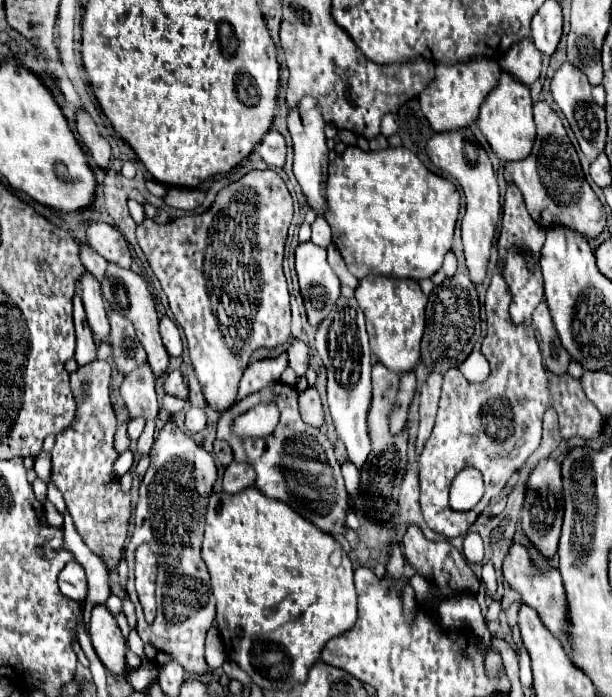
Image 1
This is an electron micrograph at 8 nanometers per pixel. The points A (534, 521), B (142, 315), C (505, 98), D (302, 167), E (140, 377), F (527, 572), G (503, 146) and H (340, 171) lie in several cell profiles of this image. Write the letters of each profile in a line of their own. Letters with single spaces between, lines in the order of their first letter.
A
B
C G
D
E
F
H

